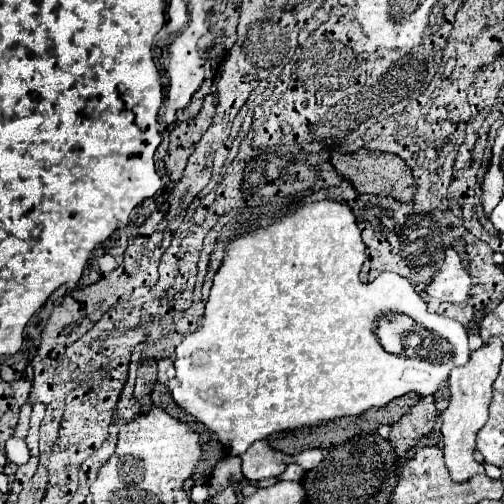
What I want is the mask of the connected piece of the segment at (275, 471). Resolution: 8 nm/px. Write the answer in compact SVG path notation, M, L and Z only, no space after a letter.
M266 440L254 442L240 458L242 458L242 474L248 480L264 480L270 476L280 476L288 466Z

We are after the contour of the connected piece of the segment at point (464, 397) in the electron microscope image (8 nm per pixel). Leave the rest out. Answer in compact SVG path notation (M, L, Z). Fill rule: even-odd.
M490 340L480 350L472 352L470 362L462 368L454 368L450 374L450 404L442 414L442 436L444 436L444 458L446 468L454 482L468 482L472 476L482 474L484 466L474 460L476 452L476 434L488 420L488 408L492 404L492 384L498 378L502 364L502 342Z

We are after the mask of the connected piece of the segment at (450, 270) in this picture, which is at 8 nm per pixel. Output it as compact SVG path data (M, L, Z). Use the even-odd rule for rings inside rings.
M448 248L444 266L434 274L434 280L426 292L430 294L430 298L436 298L440 302L462 304L470 298L470 288L472 274L462 266L460 256L452 248Z

